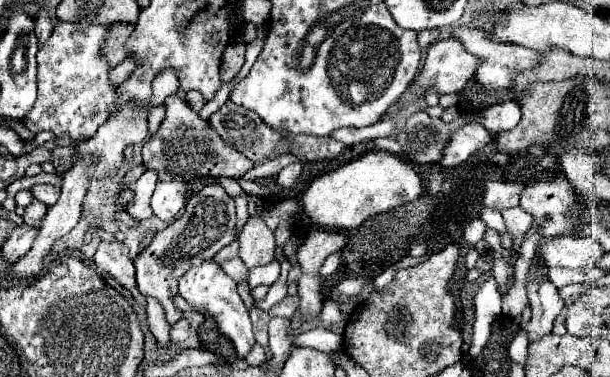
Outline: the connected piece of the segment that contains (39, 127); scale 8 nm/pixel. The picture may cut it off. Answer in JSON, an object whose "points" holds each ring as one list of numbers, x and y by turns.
{"points":[[57,21,51,37,39,47,37,53,37,101,33,105,33,109,25,115,23,125,33,133,41,133,41,131,53,131,57,137,69,135,71,139,89,139,93,137,93,133,97,133,97,129,109,119,109,109,117,103,117,85,113,85,109,81,109,63,107,57,103,55,103,45,105,39,109,37,111,25,81,25,79,21]]}

